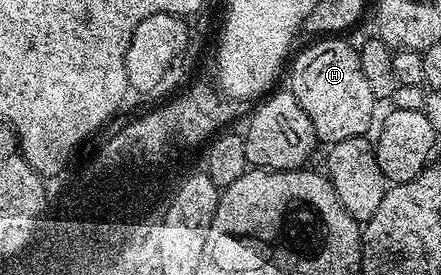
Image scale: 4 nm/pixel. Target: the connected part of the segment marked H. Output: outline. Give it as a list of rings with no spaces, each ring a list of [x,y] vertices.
[[[320,38],[309,48],[304,48],[291,61],[292,64],[292,85],[290,91],[292,97],[306,110],[306,118],[310,118],[310,126],[314,126],[314,134],[321,145],[331,146],[342,142],[346,138],[355,136],[368,136],[368,127],[372,124],[372,115],[378,108],[378,102],[374,94],[370,94],[370,85],[366,83],[366,77],[362,75],[362,62],[359,51],[351,48],[344,38]]]

